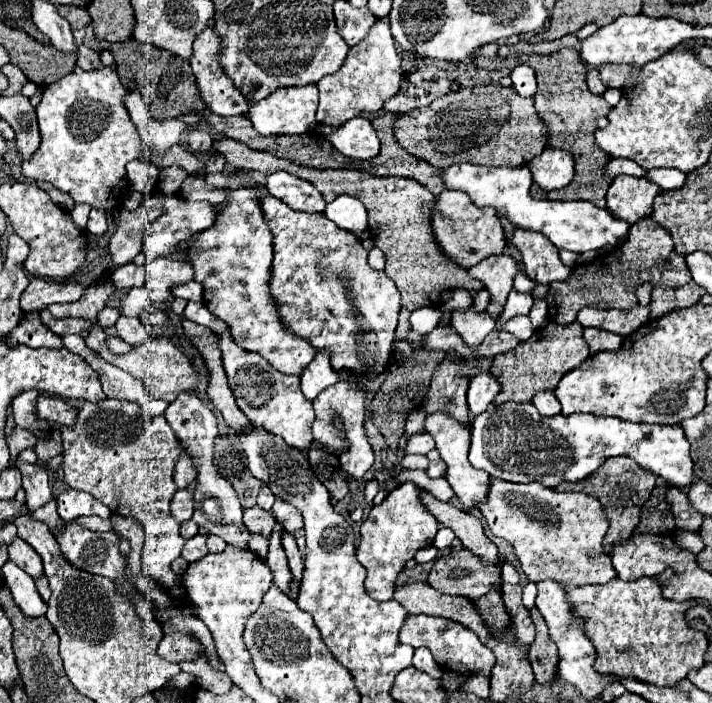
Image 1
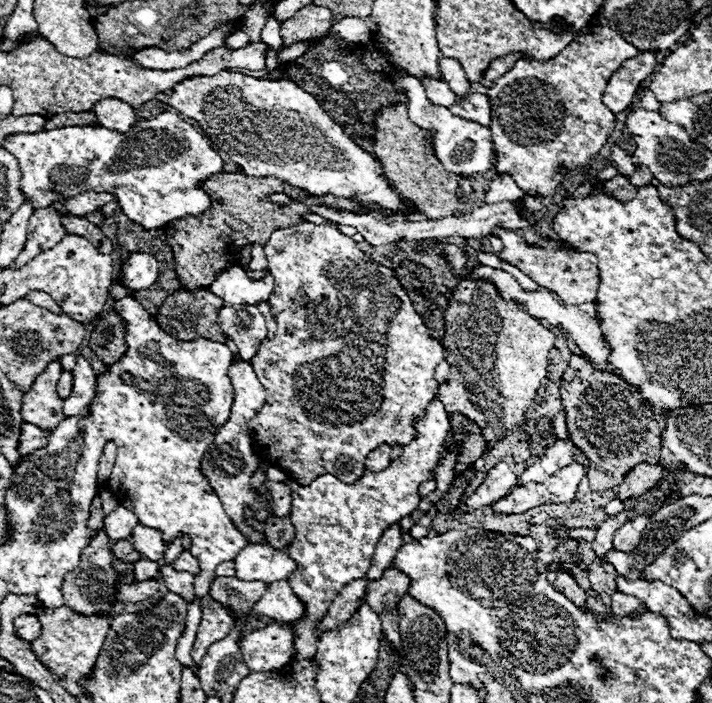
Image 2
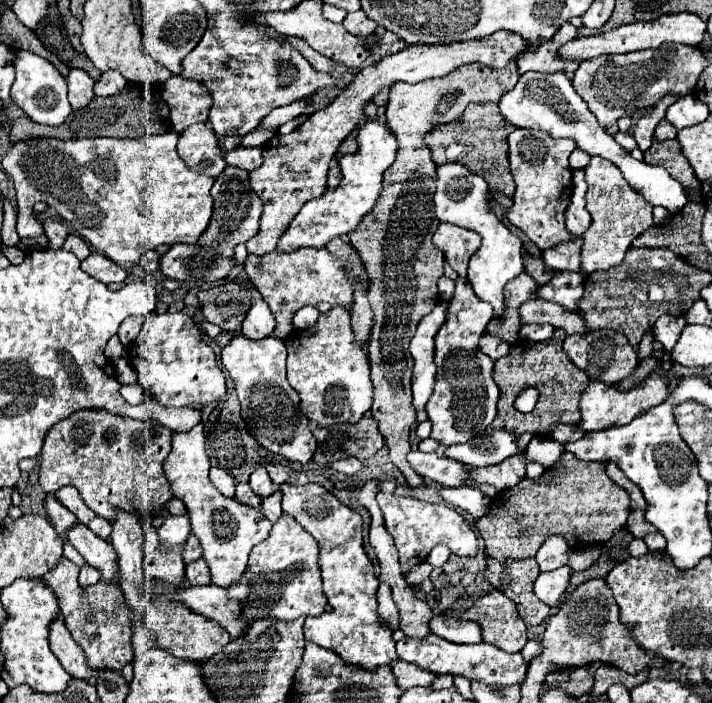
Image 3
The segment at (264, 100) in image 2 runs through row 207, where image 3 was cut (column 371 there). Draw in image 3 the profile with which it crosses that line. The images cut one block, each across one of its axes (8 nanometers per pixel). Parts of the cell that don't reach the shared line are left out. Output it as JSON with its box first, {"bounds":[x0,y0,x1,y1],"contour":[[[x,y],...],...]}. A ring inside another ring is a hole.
{"bounds":[284,306,374,426],"contour":[[[344,306],[330,308],[330,312],[318,316],[318,322],[314,326],[306,330],[294,330],[284,342],[288,348],[288,382],[300,394],[304,416],[314,420],[318,426],[334,426],[342,422],[358,422],[370,410],[374,396],[374,384],[370,380],[370,360],[364,346],[356,342],[348,320],[348,310]]]}

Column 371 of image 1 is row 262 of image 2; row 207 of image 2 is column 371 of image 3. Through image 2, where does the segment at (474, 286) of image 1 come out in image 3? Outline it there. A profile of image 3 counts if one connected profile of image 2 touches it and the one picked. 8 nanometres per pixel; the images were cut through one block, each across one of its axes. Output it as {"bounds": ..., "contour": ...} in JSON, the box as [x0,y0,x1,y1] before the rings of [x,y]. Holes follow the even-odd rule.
{"bounds":[348,60,520,486],"contour":[[[512,60],[502,70],[468,64],[428,82],[396,82],[390,88],[390,100],[386,108],[386,124],[398,140],[396,160],[384,172],[384,190],[376,206],[362,218],[360,226],[348,234],[352,246],[364,260],[370,278],[368,298],[374,312],[374,326],[368,340],[368,356],[374,382],[374,404],[370,408],[370,414],[380,424],[378,428],[390,448],[392,464],[404,474],[410,486],[422,486],[424,480],[410,468],[406,460],[406,454],[410,452],[408,432],[416,422],[416,414],[410,406],[410,376],[414,364],[408,344],[416,332],[418,322],[436,306],[436,282],[444,274],[444,254],[432,242],[432,236],[440,224],[432,202],[436,190],[436,164],[432,162],[430,148],[424,140],[436,126],[460,120],[460,114],[468,104],[498,102],[500,94],[512,90],[518,78],[520,74],[516,60]]]}

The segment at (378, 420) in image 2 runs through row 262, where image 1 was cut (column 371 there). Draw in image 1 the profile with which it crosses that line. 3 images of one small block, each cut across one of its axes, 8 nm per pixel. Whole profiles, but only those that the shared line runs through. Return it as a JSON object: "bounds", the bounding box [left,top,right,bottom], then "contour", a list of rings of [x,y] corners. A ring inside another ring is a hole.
{"bounds":[248,184,400,376],"contour":[[[248,184],[250,188],[256,188],[260,190],[260,194],[264,196],[262,198],[262,208],[264,208],[264,214],[268,218],[268,226],[270,230],[274,232],[274,260],[272,260],[272,274],[270,274],[270,294],[274,298],[274,304],[280,306],[282,310],[282,324],[294,334],[294,336],[300,336],[300,338],[306,338],[314,348],[316,352],[320,350],[330,350],[330,366],[336,370],[336,372],[350,372],[350,374],[366,374],[366,376],[378,376],[378,374],[384,374],[386,368],[388,368],[388,362],[390,362],[390,352],[392,352],[392,342],[394,342],[394,332],[396,332],[396,326],[398,326],[398,314],[400,314],[400,292],[398,288],[394,286],[394,282],[384,274],[384,272],[376,272],[368,266],[366,262],[366,256],[368,252],[362,248],[362,242],[352,236],[348,230],[342,230],[338,228],[332,220],[328,220],[324,214],[308,214],[308,212],[296,212],[292,208],[288,208],[284,202],[272,198],[266,188],[262,186],[252,186]]]}

